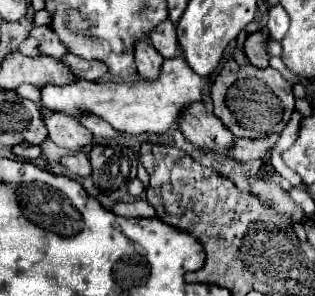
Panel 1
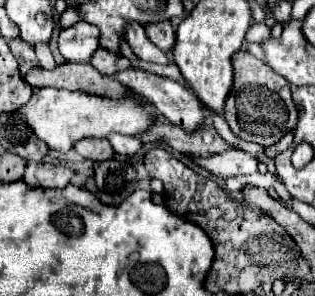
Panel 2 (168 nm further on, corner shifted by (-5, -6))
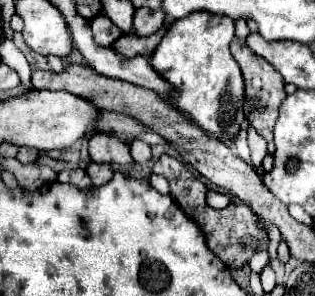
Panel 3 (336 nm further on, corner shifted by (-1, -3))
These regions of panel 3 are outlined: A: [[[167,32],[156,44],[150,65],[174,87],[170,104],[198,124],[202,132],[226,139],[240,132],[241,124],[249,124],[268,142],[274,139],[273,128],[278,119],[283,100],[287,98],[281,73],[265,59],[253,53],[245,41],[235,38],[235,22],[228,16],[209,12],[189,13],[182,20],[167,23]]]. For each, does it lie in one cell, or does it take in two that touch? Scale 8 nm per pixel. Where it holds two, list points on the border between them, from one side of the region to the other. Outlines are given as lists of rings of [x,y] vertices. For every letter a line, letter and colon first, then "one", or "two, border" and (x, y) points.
A: two, border (234, 37), (230, 43), (229, 51), (238, 65), (243, 78), (243, 114), (245, 122)

